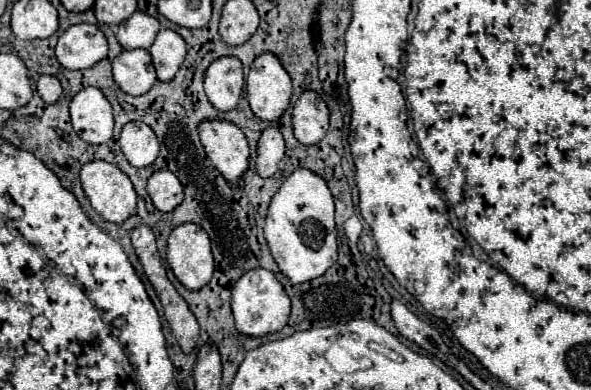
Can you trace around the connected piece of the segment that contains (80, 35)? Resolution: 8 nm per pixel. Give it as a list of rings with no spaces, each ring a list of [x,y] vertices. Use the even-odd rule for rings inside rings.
[[[73,24],[59,36],[55,54],[61,66],[85,70],[107,56],[107,38],[93,24]]]

